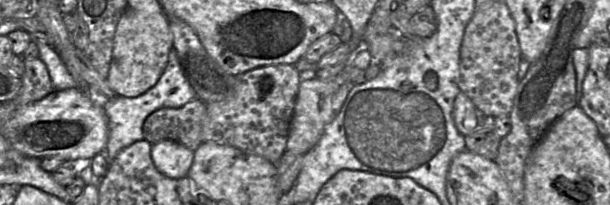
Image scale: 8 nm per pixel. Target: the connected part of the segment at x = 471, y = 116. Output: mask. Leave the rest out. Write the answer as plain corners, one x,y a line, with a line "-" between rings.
460,92
454,101
453,118
458,131
466,136
493,131
495,118
479,110
470,98

